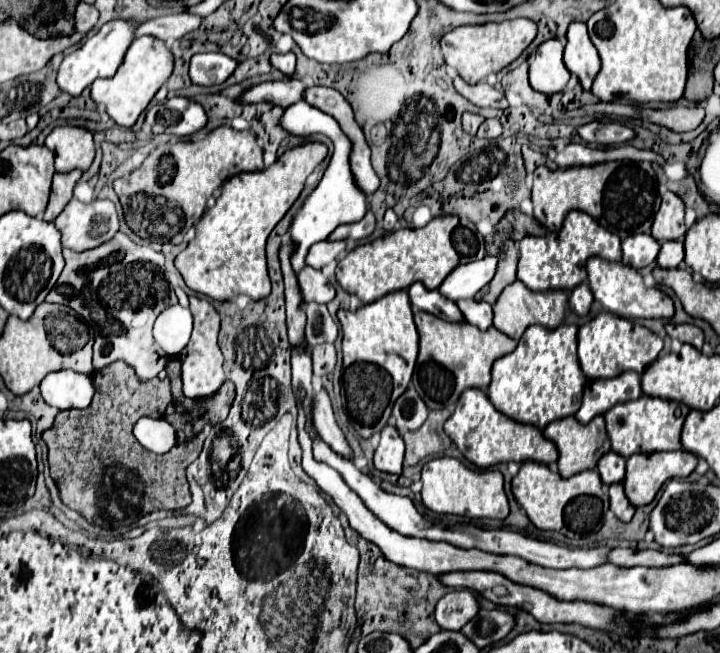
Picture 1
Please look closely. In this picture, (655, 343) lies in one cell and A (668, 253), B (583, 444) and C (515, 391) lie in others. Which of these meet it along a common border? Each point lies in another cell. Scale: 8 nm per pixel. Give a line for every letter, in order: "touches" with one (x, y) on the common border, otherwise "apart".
A: apart
B: apart
C: touches (578, 357)

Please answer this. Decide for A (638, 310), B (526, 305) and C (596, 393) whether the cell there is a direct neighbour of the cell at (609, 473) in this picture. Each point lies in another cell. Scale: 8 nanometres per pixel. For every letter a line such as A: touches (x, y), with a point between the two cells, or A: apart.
A: apart
B: apart
C: apart

